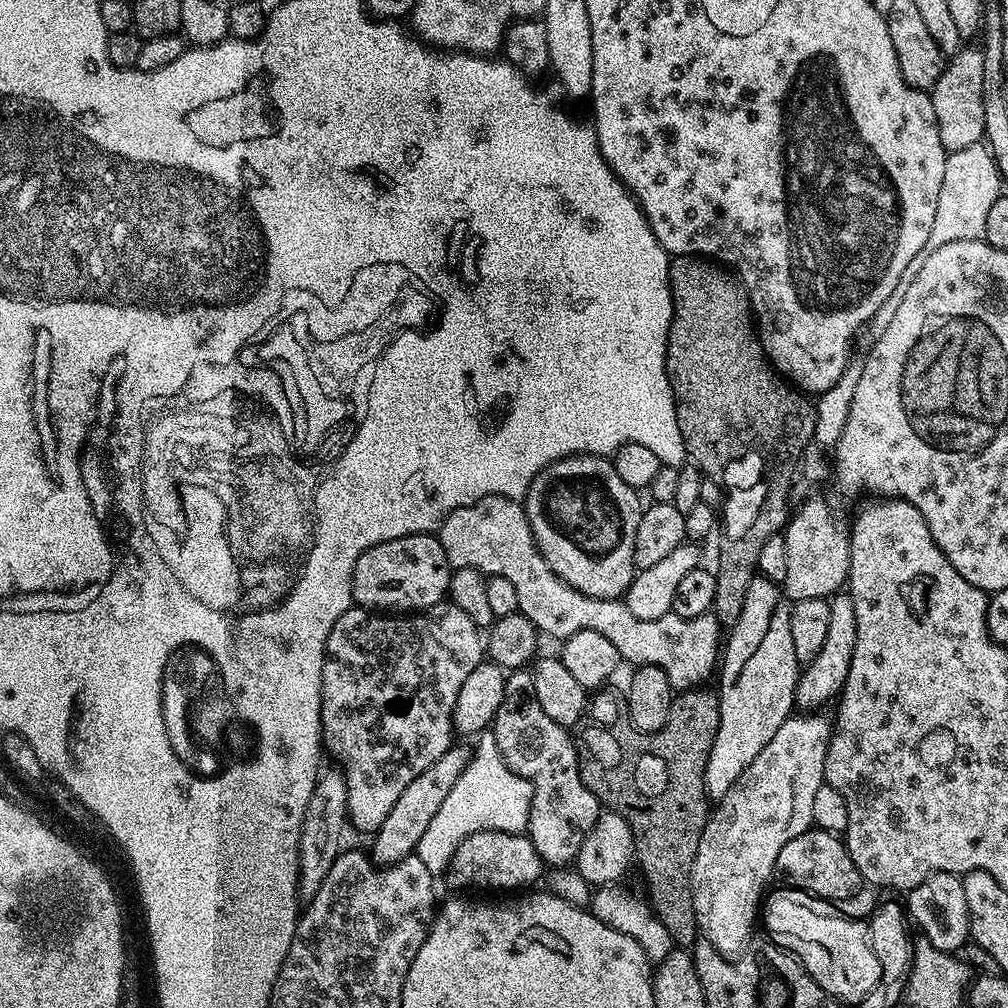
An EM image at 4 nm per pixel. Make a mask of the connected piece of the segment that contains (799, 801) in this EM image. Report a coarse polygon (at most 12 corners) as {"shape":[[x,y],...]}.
{"shape":[[793,714],[715,801],[692,914],[749,947],[790,838],[813,827],[833,721]]}

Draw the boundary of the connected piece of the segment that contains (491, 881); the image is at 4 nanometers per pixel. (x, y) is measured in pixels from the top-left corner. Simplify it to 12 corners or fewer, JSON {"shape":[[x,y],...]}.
{"shape":[[479,832],[458,846],[452,888],[524,888],[542,861],[527,835]]}

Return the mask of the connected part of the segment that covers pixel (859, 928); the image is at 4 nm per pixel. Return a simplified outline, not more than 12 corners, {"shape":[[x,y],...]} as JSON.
{"shape":[[783,887],[764,906],[769,941],[840,1003],[881,980],[868,922]]}

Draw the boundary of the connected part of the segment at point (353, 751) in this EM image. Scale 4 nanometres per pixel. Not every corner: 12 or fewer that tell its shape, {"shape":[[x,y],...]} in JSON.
{"shape":[[451,602],[353,606],[322,662],[322,744],[376,833],[453,747],[486,656]]}

